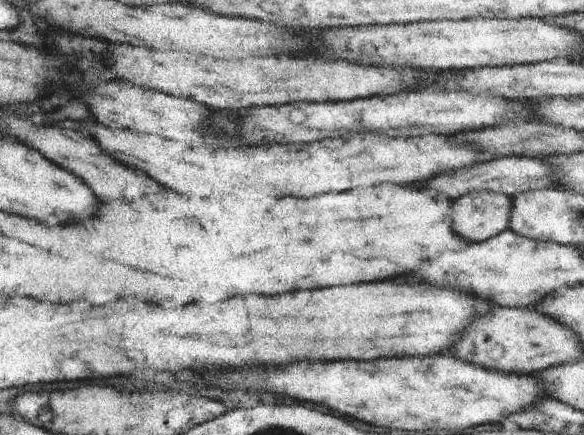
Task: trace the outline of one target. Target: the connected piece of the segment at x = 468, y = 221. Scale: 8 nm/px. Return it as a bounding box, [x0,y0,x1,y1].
[451,191,512,243]

